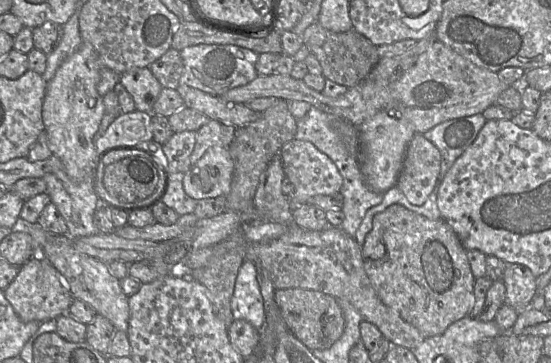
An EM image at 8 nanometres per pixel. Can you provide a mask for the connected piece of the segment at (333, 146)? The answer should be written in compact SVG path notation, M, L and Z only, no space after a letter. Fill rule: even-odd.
M311 106L308 113L296 121L295 139L312 143L320 152L328 156L342 177L340 194L343 197L341 211L344 215L339 227L354 237L367 210L382 201L383 194L371 190L365 183L359 165L358 128L342 118L325 113Z

